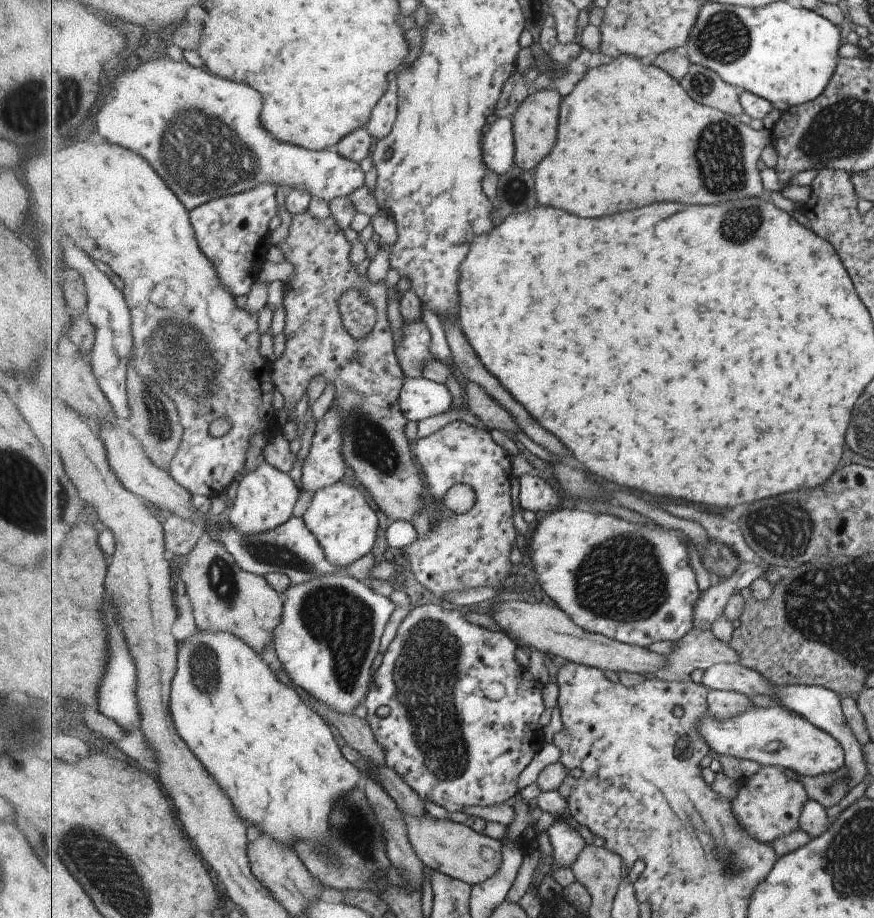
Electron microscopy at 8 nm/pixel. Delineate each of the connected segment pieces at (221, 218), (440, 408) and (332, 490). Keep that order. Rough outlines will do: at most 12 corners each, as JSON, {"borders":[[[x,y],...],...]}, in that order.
{"borders":[[[275,183],[190,210],[202,250],[236,296],[266,263]],[[406,381],[401,405],[410,421],[439,417],[455,408],[446,384]],[[340,481],[319,490],[304,517],[331,563],[370,554],[380,516]]]}

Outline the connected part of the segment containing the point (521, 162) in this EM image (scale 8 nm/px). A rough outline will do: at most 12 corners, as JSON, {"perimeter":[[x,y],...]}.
{"perimeter":[[562,92],[530,95],[513,121],[517,166],[536,170],[558,144]]}

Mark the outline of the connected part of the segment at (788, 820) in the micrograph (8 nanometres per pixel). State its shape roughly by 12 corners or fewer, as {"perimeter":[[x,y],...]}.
{"perimeter":[[782,767],[742,778],[743,828],[772,845],[802,829],[811,798]]}

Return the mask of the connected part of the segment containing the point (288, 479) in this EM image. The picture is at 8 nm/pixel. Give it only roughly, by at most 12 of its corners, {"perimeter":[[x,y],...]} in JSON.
{"perimeter":[[264,463],[246,471],[229,515],[244,537],[293,519],[301,489]]}

